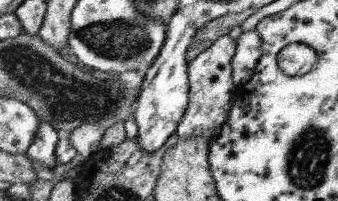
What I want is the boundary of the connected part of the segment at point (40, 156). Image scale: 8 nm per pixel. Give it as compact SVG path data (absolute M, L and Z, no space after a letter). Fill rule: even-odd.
M39 121L36 133L26 148L26 156L29 156L31 161L44 164L47 169L53 169L56 164L54 150L59 137L60 135L48 122Z

